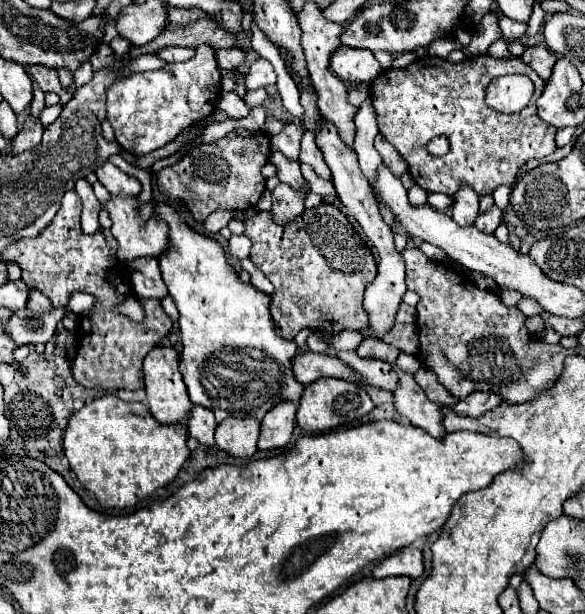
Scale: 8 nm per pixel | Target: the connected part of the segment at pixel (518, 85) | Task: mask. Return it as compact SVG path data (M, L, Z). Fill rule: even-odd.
M525 75L498 76L486 88L486 104L506 114L522 110L534 92L532 80Z

